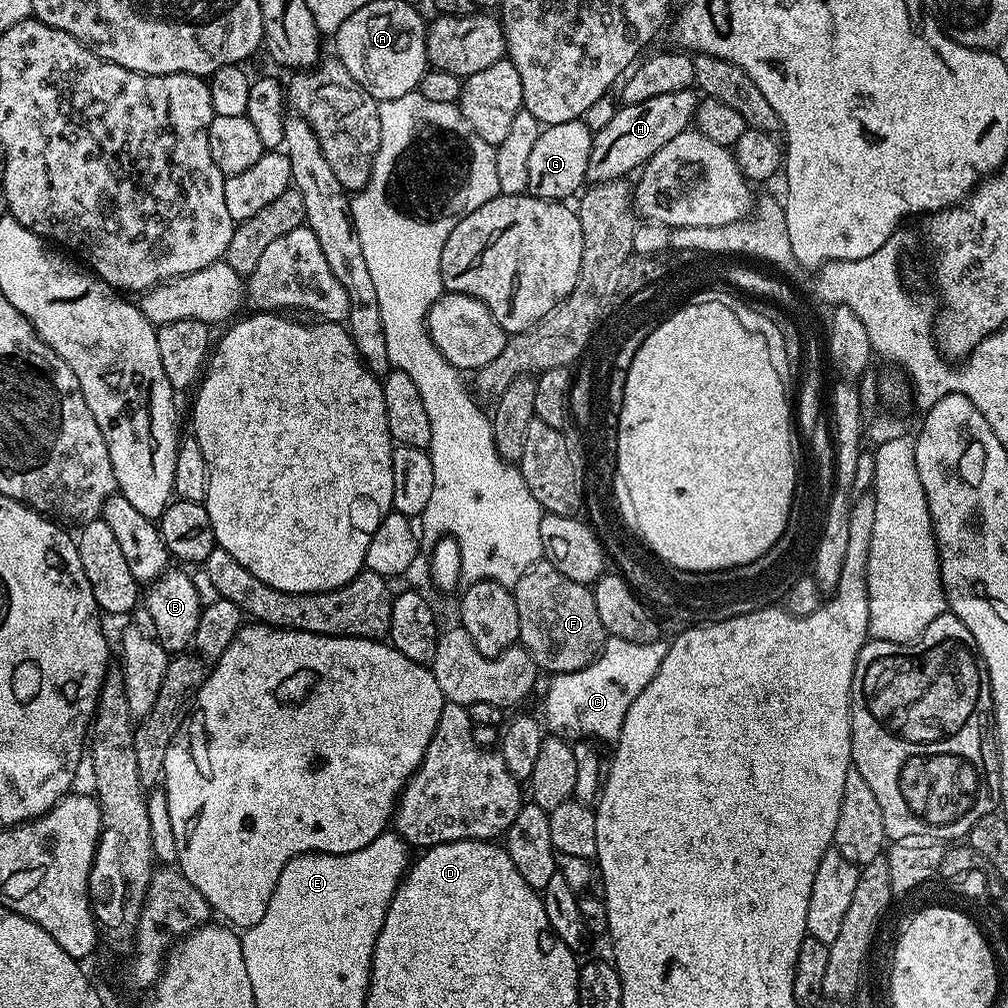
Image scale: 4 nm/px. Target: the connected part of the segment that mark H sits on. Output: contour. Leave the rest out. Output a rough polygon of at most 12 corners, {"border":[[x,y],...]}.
{"border":[[692,90],[624,104],[595,129],[589,185],[622,180],[689,131]]}

